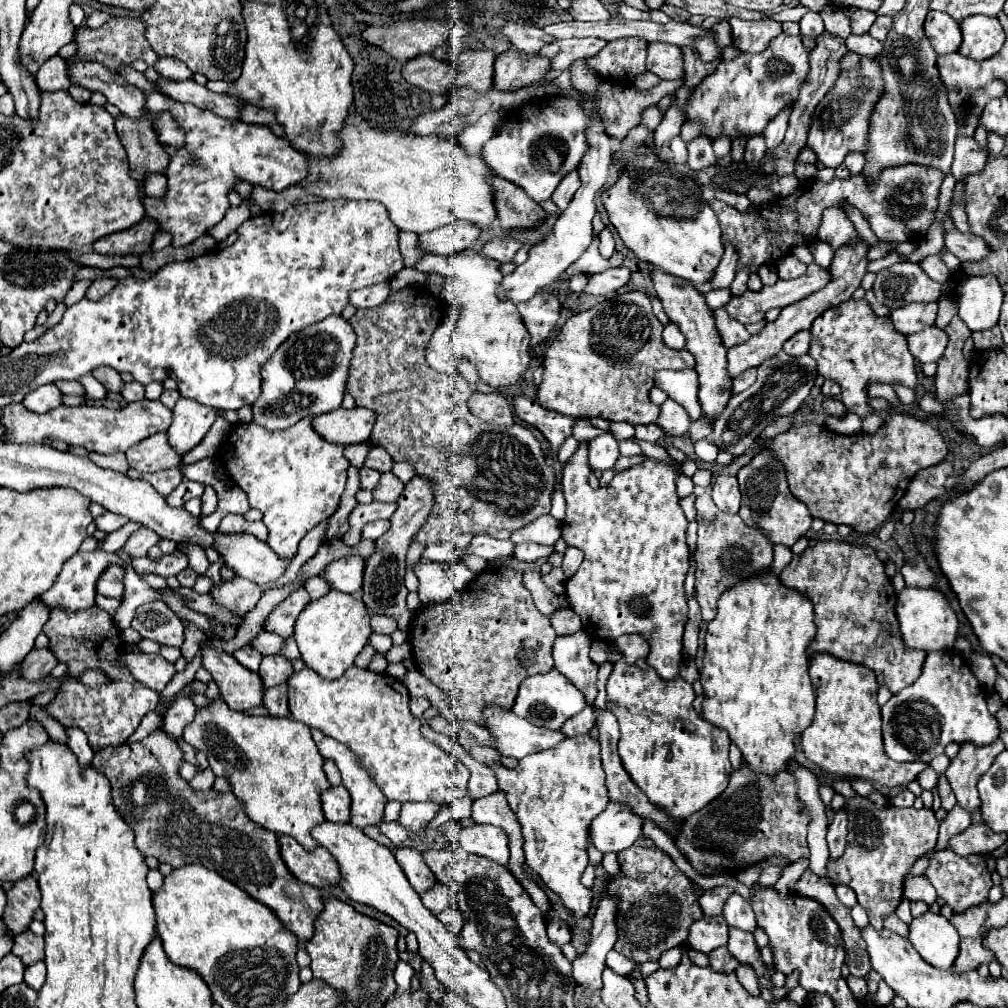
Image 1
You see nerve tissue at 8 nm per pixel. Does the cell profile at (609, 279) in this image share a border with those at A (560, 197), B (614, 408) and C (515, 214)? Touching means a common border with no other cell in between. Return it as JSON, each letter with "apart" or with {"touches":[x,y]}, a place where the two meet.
{"A":"apart","B":{"touches":[615,293]},"C":"apart"}

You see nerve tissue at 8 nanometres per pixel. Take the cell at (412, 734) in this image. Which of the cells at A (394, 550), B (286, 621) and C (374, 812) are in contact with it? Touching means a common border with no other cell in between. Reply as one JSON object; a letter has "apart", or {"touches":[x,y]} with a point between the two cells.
{"A":"apart","B":"apart","C":{"touches":[356,760]}}

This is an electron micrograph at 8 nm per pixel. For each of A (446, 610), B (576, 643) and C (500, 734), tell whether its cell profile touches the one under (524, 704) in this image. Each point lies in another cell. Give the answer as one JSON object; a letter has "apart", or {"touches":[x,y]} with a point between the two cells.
{"A":{"touches":[523,680]},"B":{"touches":[573,684]},"C":{"touches":[533,723]}}

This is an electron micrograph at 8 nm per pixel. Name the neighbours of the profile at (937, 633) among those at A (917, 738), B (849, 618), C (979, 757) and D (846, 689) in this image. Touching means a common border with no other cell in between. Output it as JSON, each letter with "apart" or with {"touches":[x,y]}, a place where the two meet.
{"A":{"touches":[940,650]},"B":{"touches":[901,632]},"C":"apart","D":"apart"}

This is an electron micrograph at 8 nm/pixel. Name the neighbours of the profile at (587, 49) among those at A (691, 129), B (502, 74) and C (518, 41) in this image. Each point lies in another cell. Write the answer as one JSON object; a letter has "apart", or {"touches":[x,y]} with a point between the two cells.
{"A":"apart","B":{"touches":[547,58]},"C":{"touches":[545,44]}}

